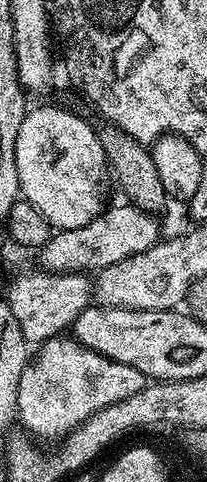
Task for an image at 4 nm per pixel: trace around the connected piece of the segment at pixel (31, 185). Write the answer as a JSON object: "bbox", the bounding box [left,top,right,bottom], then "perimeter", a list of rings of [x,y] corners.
{"bbox":[16,107,108,229],"perimeter":[[[38,107],[27,110],[24,125],[20,125],[20,133],[16,137],[16,173],[21,198],[27,199],[54,229],[76,229],[80,225],[88,225],[96,216],[102,214],[102,186],[108,179],[108,166],[101,148],[99,132],[89,127],[78,115],[70,111],[61,111],[58,107]]]}

